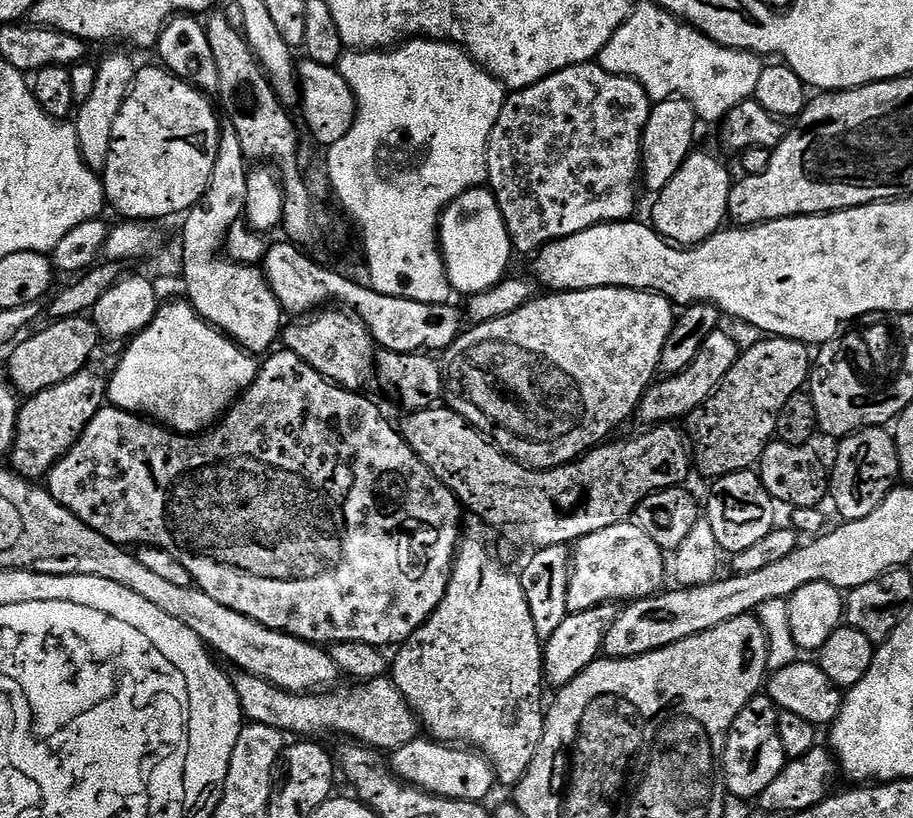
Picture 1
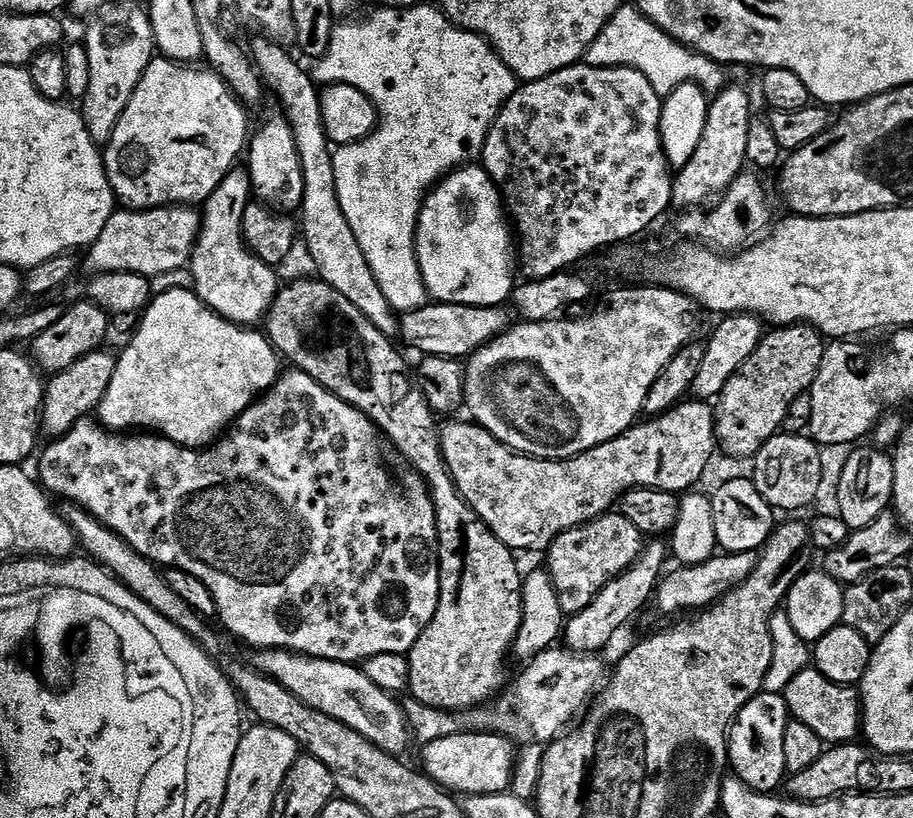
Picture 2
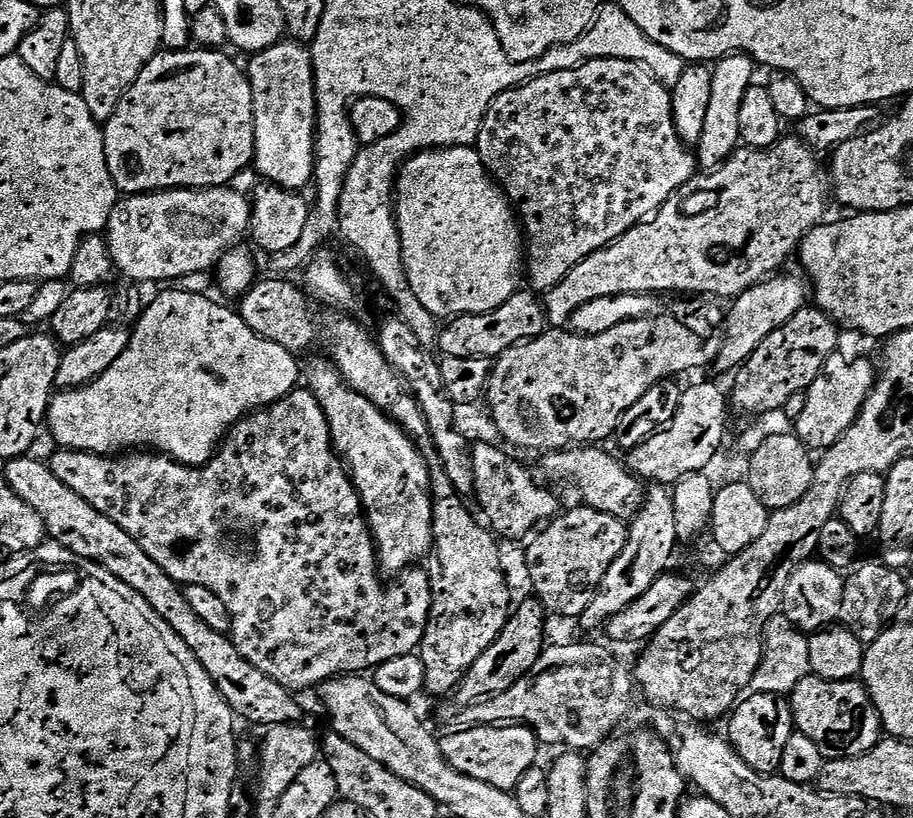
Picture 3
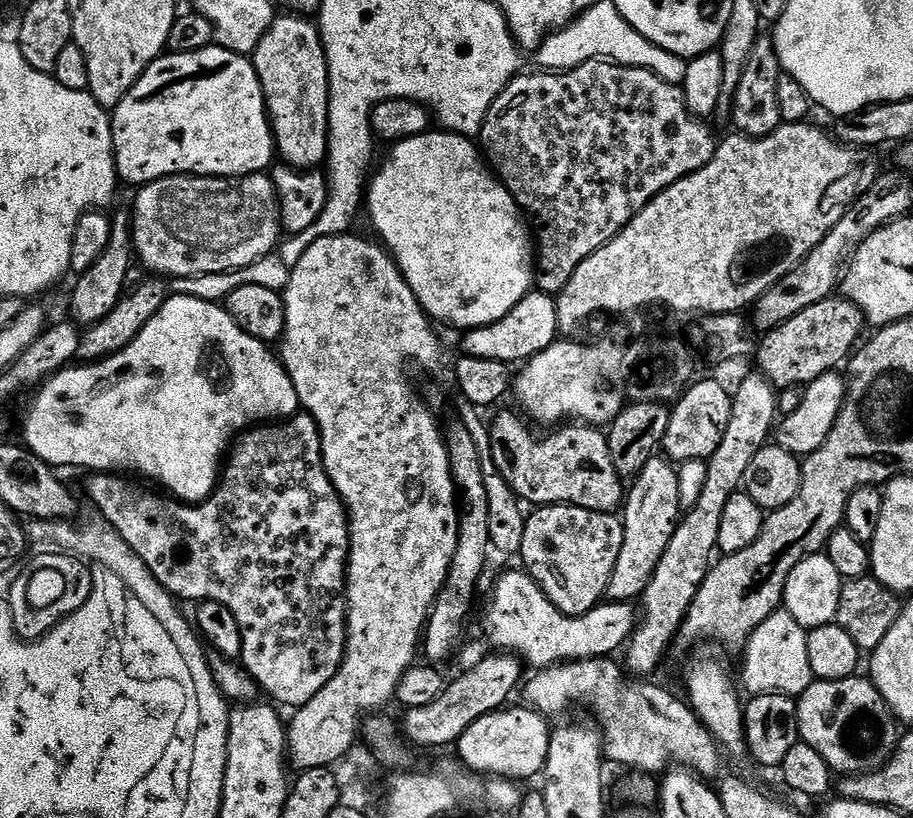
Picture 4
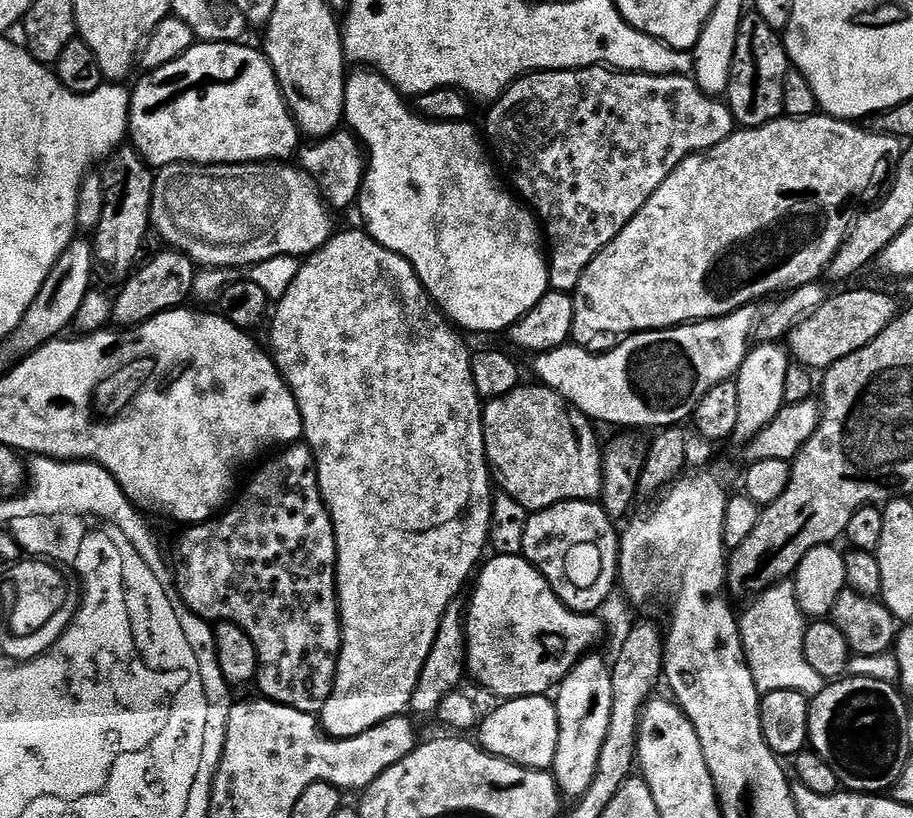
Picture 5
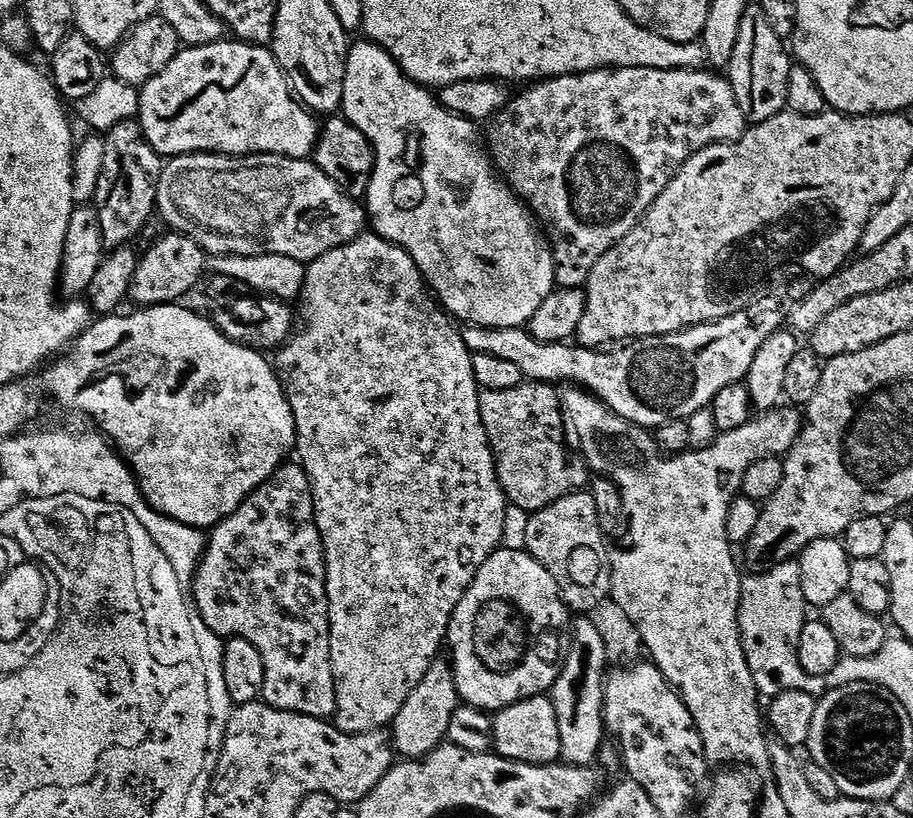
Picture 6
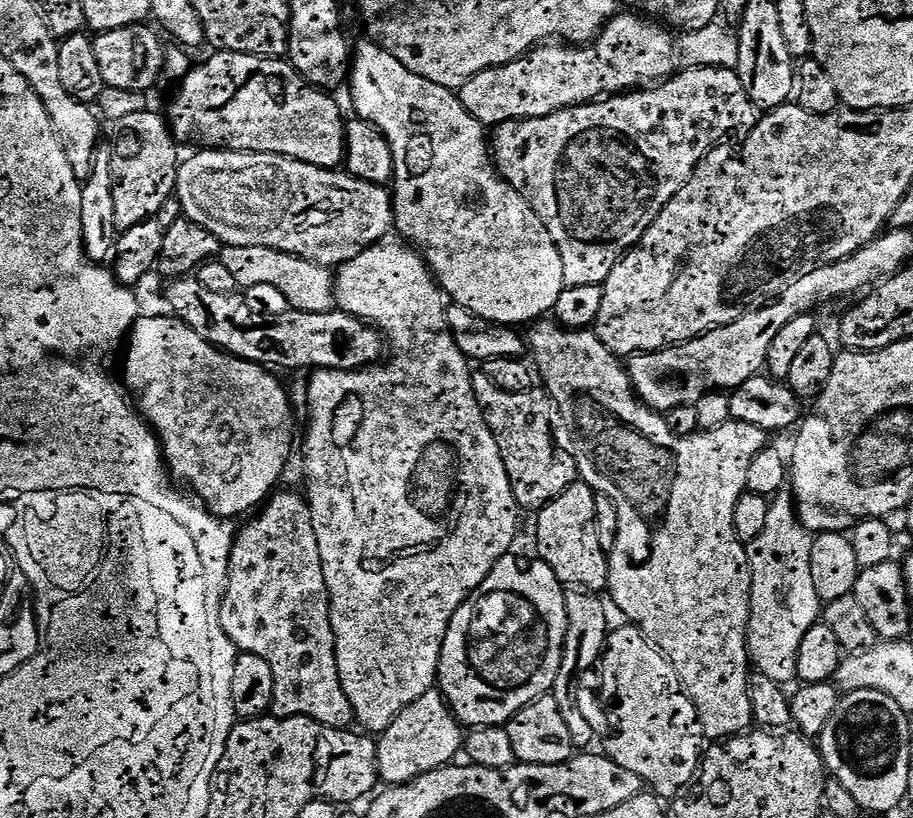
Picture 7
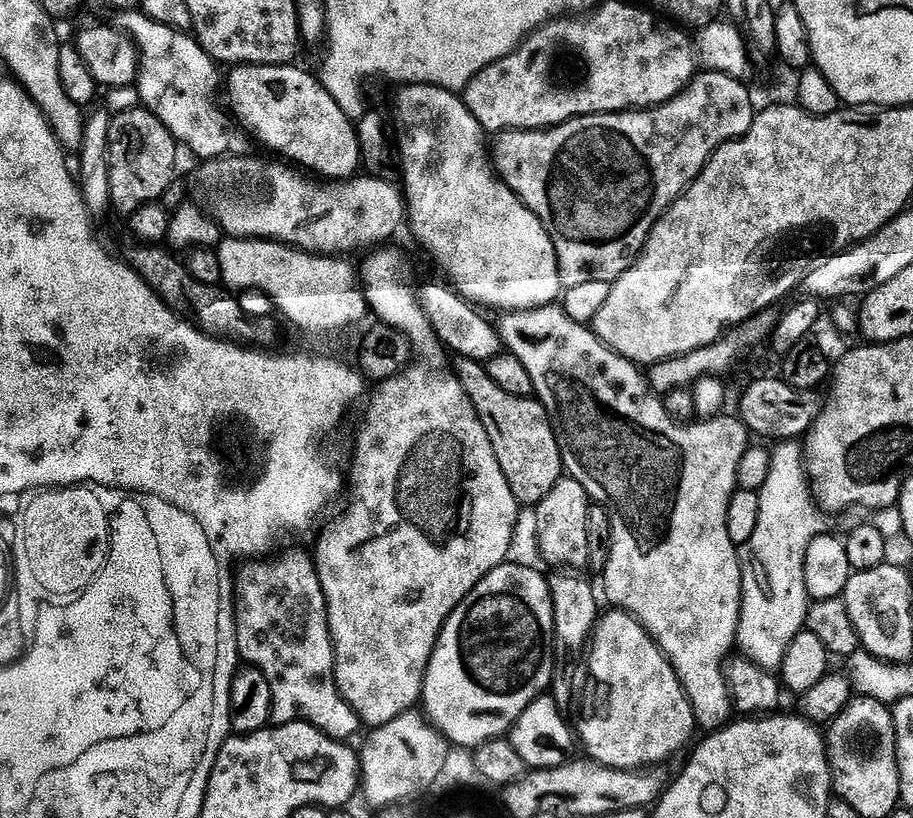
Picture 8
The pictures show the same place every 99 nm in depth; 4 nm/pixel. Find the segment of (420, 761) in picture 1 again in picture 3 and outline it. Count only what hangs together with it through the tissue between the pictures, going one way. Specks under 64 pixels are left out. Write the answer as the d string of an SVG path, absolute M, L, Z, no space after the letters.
M505 724L498 728L475 728L461 732L449 731L448 736L439 737L440 749L462 774L470 778L478 778L478 782L486 782L503 792L515 793L518 782L522 782L522 774L537 763L536 748L538 741L531 728L523 724Z

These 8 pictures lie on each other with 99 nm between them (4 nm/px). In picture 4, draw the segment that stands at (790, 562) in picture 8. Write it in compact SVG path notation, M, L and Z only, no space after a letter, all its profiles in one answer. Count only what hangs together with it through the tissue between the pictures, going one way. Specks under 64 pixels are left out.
M777 610L774 614L770 614L770 618L766 618L766 622L762 622L762 626L758 626L758 630L754 630L754 634L748 640L748 645L742 650L744 656L744 684L742 680L742 688L749 697L761 696L762 694L782 694L783 696L791 696L799 698L805 690L807 690L814 679L810 670L810 653L806 651L806 642L808 641L809 629L804 628L798 622L794 622L794 614L790 614L787 610Z

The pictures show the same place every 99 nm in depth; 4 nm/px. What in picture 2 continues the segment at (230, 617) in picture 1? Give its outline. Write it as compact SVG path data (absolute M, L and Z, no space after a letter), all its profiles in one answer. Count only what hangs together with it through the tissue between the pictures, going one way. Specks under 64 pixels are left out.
M262 648L255 653L254 666L274 682L280 683L282 687L290 692L295 698L300 699L308 707L328 714L330 718L344 723L351 730L357 731L363 738L374 742L384 752L392 756L400 756L410 745L410 729L408 717L404 715L401 701L391 692L380 689L364 673L363 667L354 664L343 664L342 662L330 662L313 656L303 656L297 652L288 652L284 648Z

